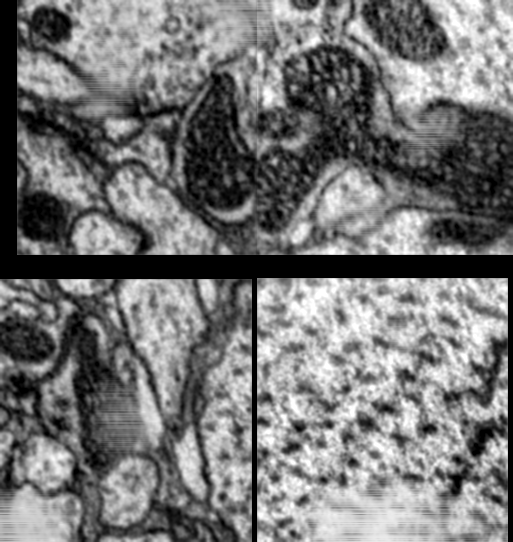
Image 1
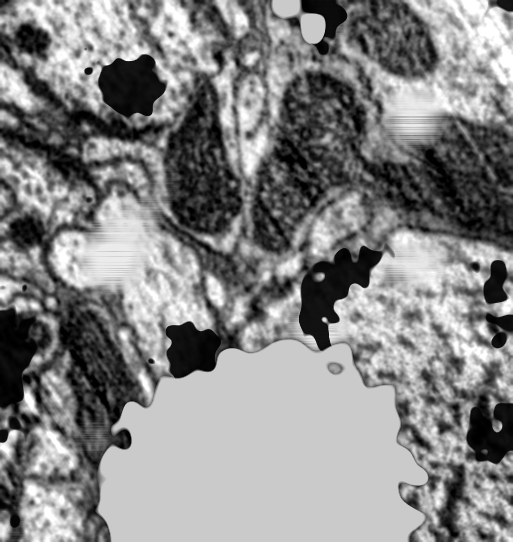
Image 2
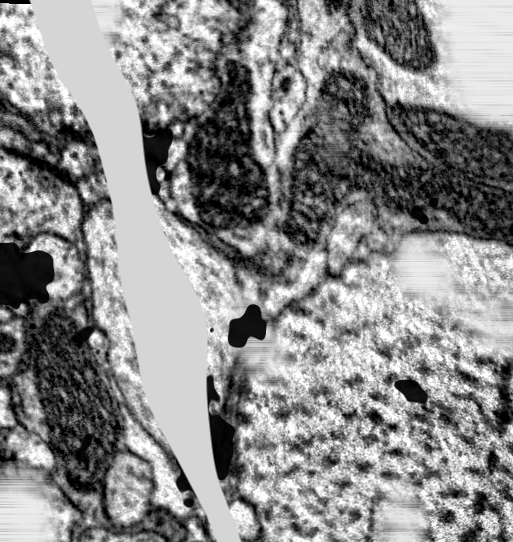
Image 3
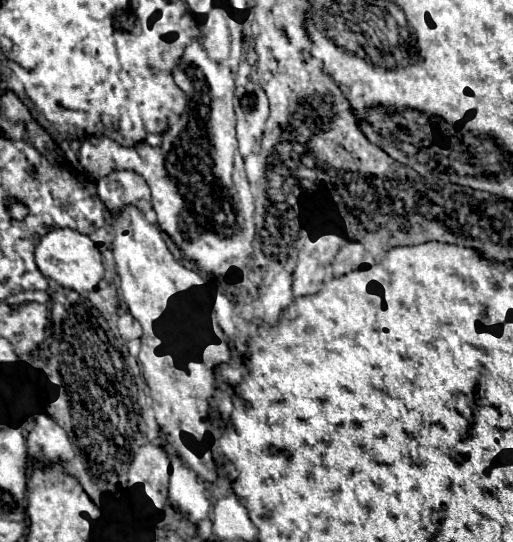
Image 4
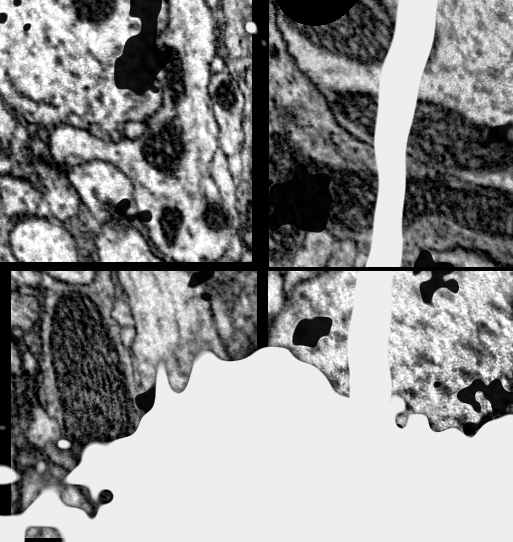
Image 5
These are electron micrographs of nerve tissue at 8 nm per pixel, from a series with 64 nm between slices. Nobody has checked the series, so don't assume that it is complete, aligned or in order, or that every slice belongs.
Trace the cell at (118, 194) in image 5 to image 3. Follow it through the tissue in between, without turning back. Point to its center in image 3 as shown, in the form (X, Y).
(98, 187)

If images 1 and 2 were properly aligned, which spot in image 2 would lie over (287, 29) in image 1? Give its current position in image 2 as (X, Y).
(288, 45)

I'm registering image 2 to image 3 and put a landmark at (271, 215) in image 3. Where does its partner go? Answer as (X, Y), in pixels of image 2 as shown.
(243, 225)

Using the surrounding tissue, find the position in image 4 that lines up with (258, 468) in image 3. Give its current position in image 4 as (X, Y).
(246, 472)

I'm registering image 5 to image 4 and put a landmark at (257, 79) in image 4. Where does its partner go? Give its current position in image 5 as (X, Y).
(231, 67)

